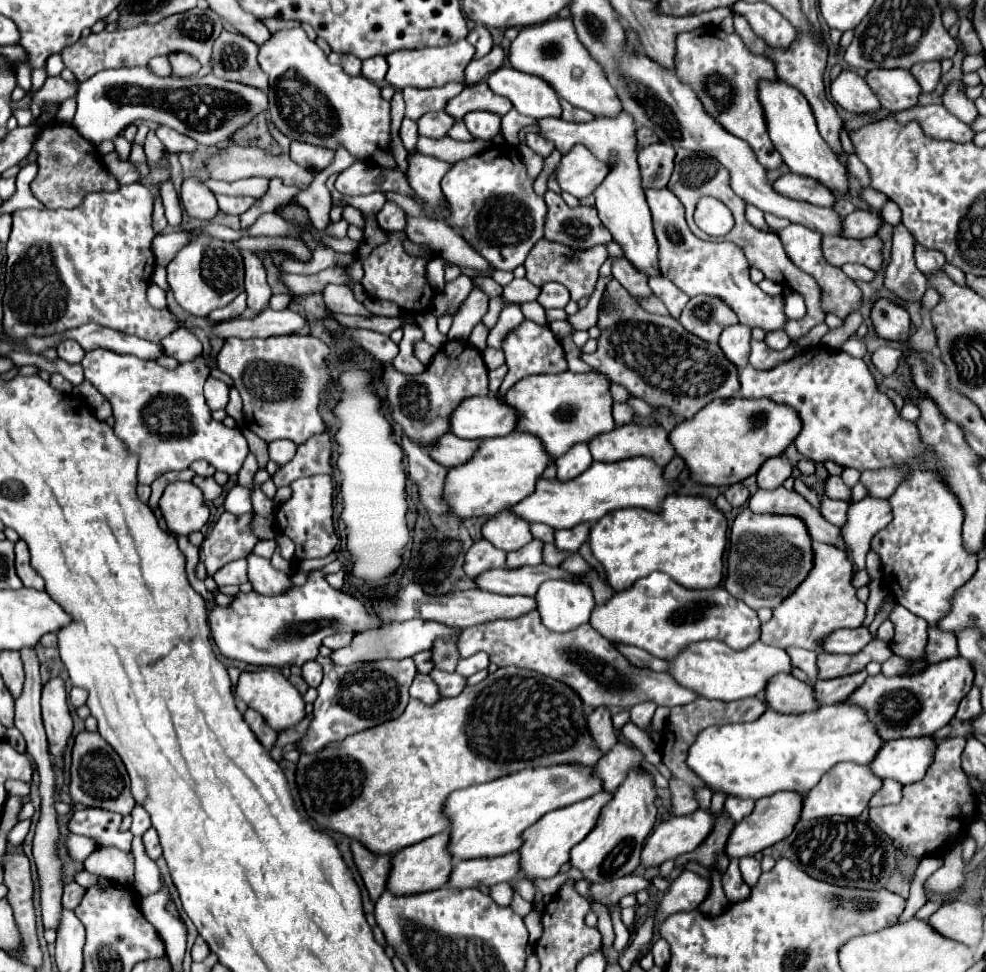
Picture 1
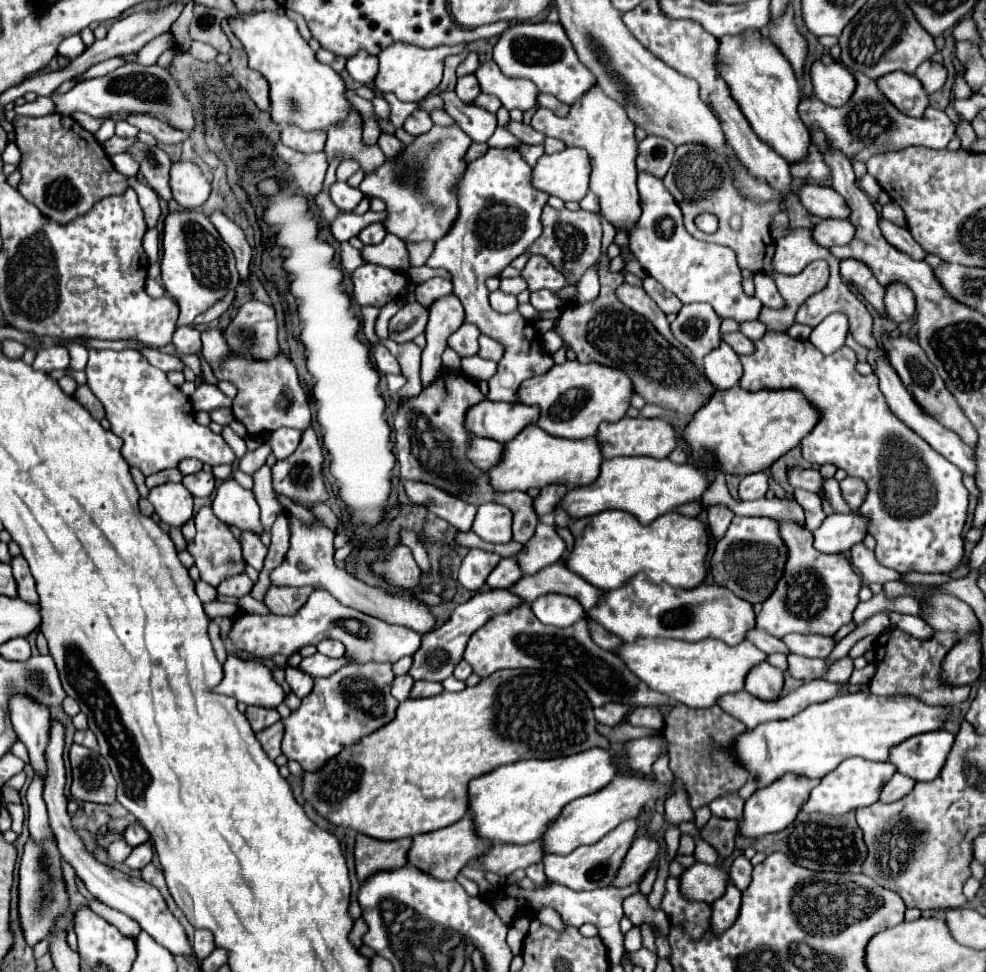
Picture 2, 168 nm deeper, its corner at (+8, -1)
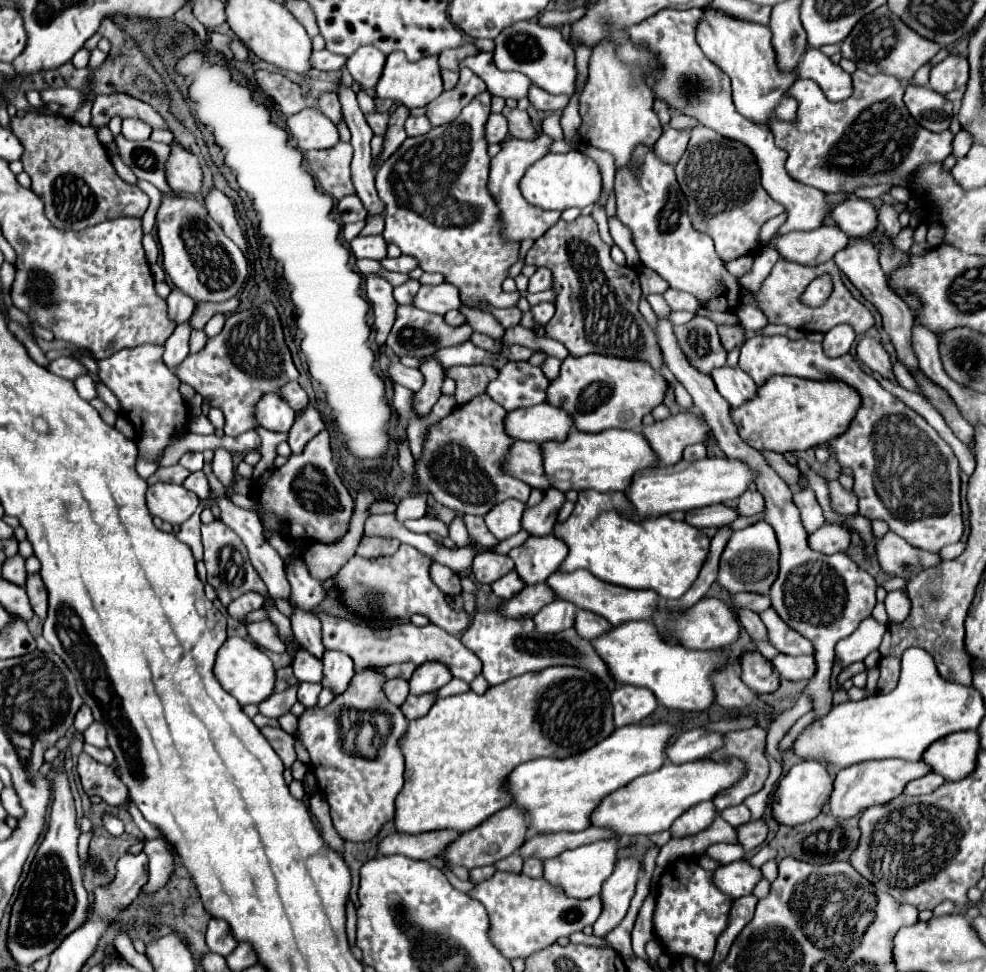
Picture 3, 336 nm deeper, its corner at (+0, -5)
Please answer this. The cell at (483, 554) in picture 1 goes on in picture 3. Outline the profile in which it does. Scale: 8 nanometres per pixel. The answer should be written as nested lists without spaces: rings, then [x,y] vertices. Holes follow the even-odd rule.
[[[479,552],[473,560],[473,576],[479,584],[493,584],[497,578],[513,570],[513,560],[495,552]]]

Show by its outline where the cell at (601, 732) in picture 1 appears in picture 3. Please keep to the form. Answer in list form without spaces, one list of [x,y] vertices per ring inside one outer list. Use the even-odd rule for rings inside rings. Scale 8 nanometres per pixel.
[[[637,686],[615,688],[611,694],[611,704],[613,704],[613,722],[617,728],[627,724],[639,724],[657,708],[653,692]]]

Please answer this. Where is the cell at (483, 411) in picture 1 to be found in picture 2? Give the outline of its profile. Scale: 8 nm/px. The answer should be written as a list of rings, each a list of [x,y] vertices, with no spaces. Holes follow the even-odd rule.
[[[483,400],[473,406],[467,414],[467,430],[475,436],[493,438],[497,442],[513,440],[525,426],[539,420],[539,408],[527,404],[509,404],[509,402],[491,402]]]

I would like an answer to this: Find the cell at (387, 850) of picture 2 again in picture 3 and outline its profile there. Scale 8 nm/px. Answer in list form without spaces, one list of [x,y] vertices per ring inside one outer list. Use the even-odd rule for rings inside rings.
[[[443,830],[443,832],[425,832],[423,836],[403,836],[389,834],[379,842],[379,856],[401,854],[413,860],[433,860],[449,842],[453,842],[459,832]]]

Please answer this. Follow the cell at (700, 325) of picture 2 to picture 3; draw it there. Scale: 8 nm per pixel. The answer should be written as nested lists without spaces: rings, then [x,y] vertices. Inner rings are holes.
[[[697,314],[691,322],[675,326],[675,336],[685,356],[697,370],[709,374],[713,368],[727,362],[727,352],[721,346],[717,324],[707,316]]]

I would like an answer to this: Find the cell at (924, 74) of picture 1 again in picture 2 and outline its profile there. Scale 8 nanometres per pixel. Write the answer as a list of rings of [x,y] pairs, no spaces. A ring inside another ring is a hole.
[[[927,60],[927,62],[923,62],[923,64],[917,68],[915,76],[921,80],[923,88],[925,88],[929,94],[933,94],[933,92],[937,92],[937,90],[945,84],[945,80],[947,80],[947,68],[945,68],[943,64],[937,64],[937,62]]]

